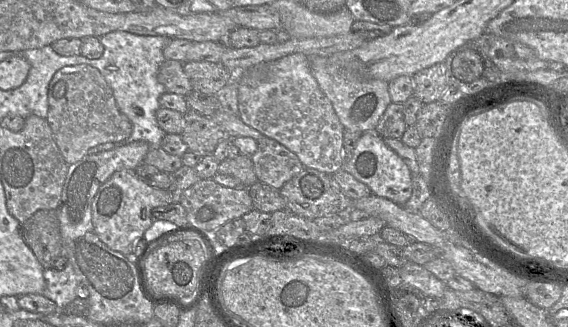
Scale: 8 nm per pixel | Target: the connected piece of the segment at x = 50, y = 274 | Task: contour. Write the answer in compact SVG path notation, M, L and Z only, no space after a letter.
M69 260L62 271L54 268L44 269L43 276L46 287L42 294L52 300L59 310L64 309L77 297L76 288L80 281Z

